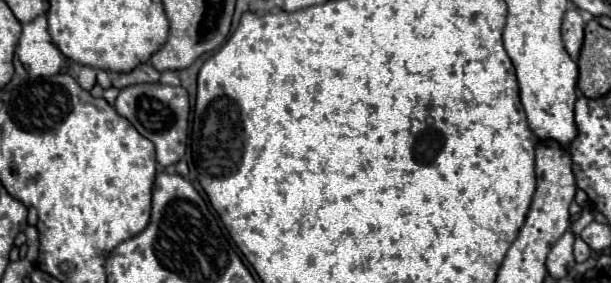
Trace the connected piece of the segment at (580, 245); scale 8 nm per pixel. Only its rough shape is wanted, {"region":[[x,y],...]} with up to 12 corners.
{"region":[[581,237],[573,245],[575,261],[591,257],[591,247]]}

